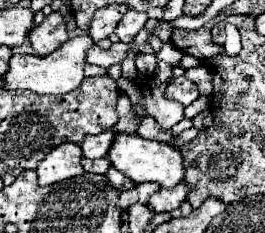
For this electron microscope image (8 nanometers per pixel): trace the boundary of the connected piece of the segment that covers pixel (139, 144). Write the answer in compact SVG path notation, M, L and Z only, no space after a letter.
M118 132L112 140L112 146L106 154L106 158L112 162L116 170L122 174L128 174L132 182L142 184L142 182L158 182L162 188L172 188L178 182L184 180L184 166L182 166L182 154L174 146L166 142L156 142L156 140L146 140L138 134L122 134Z

